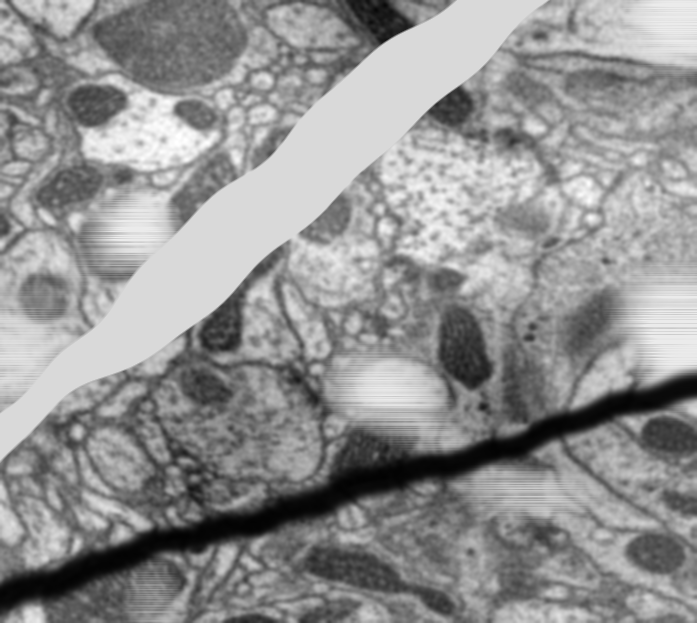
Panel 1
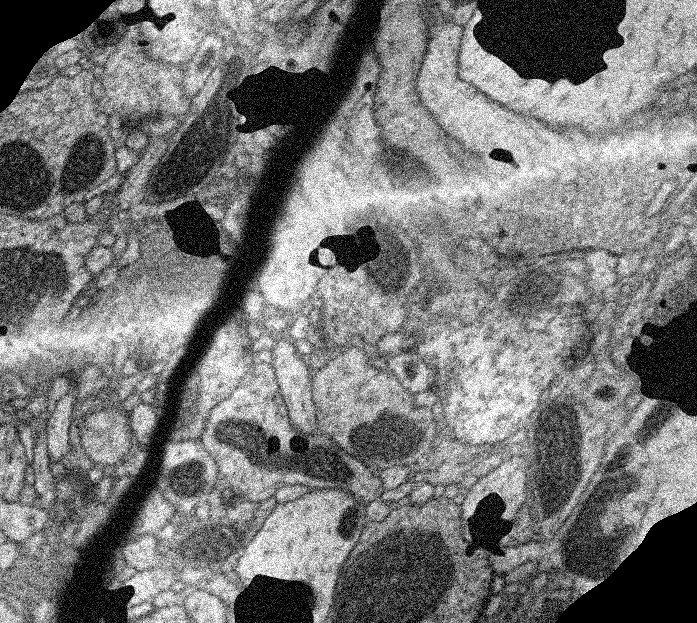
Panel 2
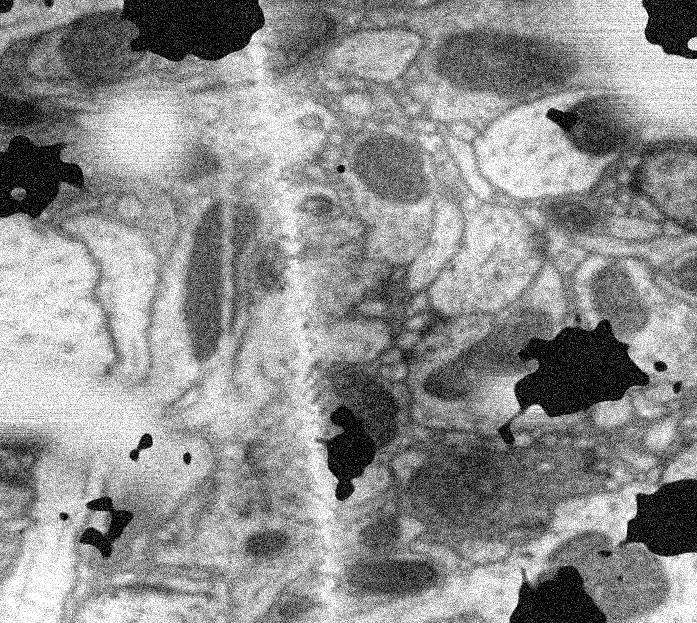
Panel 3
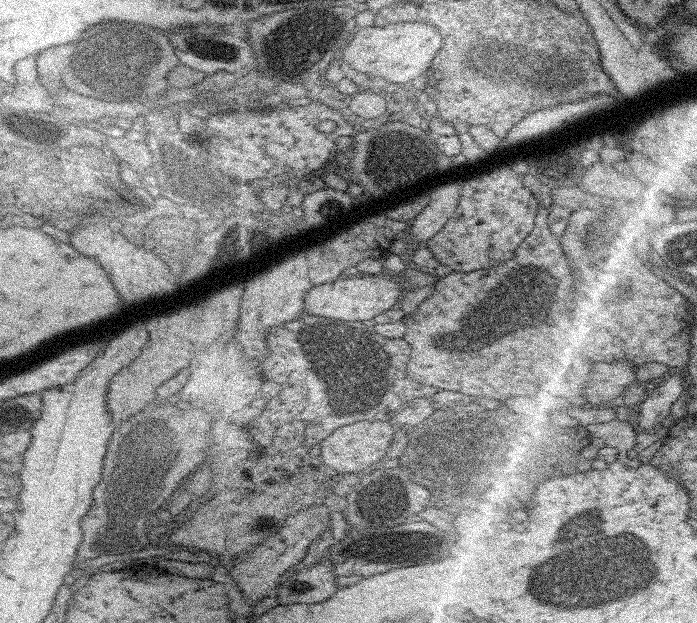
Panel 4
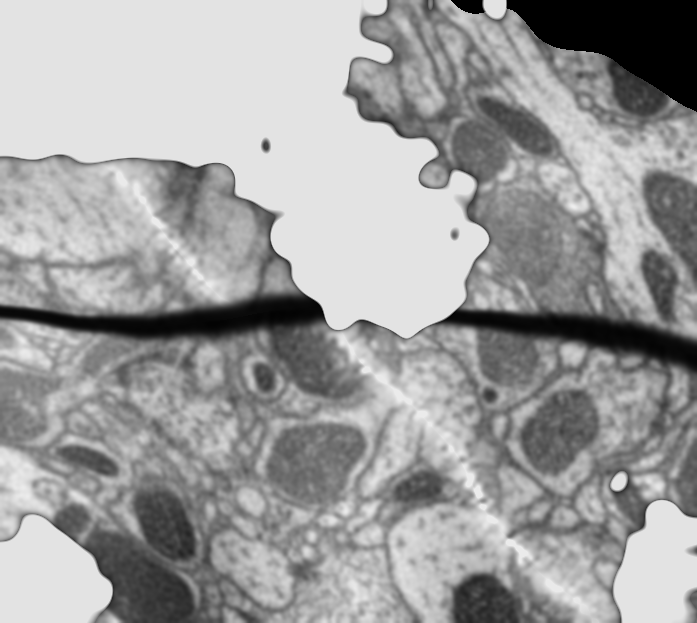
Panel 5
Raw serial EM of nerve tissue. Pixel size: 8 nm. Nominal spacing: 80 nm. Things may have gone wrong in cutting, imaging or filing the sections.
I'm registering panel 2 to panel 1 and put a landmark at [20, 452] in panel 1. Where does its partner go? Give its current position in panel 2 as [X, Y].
[47, 503]

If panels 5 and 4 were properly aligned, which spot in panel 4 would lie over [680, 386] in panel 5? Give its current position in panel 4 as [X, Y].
[689, 361]

